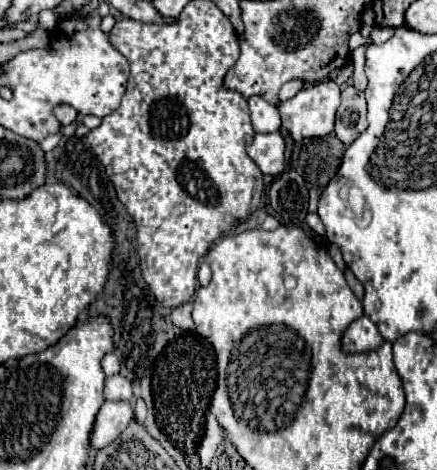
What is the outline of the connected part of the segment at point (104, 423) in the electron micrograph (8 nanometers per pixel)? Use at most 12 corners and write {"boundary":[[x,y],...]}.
{"boundary":[[104,402],[92,426],[92,448],[114,442],[134,418],[128,402]]}

